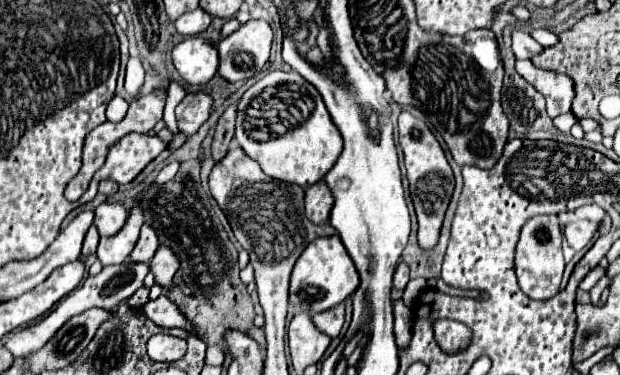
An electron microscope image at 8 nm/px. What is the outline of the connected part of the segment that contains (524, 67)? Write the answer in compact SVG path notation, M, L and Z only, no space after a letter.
M516 60L516 72L546 98L546 110L550 118L570 112L574 88L566 74L540 70L530 60Z

